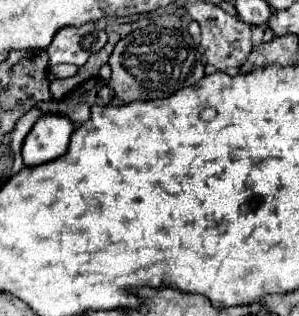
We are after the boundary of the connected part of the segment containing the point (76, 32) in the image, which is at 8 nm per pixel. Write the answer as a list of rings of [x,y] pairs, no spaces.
[[[95,22],[77,28],[61,28],[47,48],[49,64],[75,64],[83,66],[91,54],[97,54],[107,44],[107,32]]]

